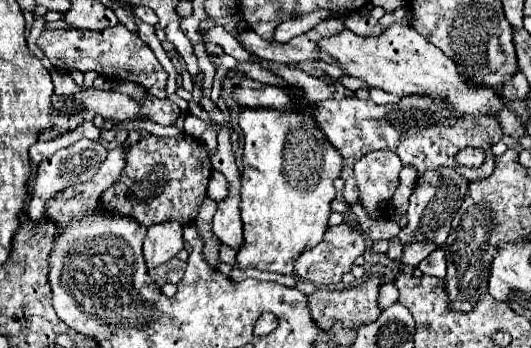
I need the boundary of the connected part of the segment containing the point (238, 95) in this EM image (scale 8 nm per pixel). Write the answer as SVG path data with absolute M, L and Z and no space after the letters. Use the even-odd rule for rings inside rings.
M241 79L239 87L233 93L233 99L245 107L275 107L279 111L303 111L307 113L317 127L323 131L327 141L341 153L343 157L343 171L341 177L345 179L343 197L349 205L359 203L359 191L353 177L355 161L369 153L369 151L389 150L399 155L405 167L415 167L419 177L425 171L435 171L439 167L451 167L459 171L459 175L467 177L469 181L485 179L495 169L495 155L491 153L491 145L501 139L499 119L493 113L475 113L475 115L455 115L445 101L437 101L437 97L427 95L409 95L401 97L397 105L377 105L371 99L359 97L345 97L345 99L327 99L321 103L307 103L299 105L297 95L289 91L289 87L271 87L257 83L253 79ZM463 147L481 147L487 155L481 169L465 169L455 163L455 153Z

